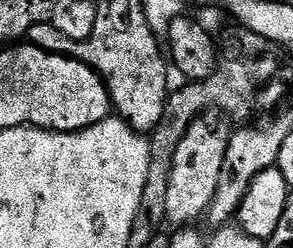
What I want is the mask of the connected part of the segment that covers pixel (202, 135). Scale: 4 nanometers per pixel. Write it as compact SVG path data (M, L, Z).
M203 115L184 131L184 139L180 139L180 147L176 147L176 159L172 159L172 175L168 175L166 220L171 226L190 227L209 214L216 187L220 187L220 171L232 132L231 126L225 123L221 116Z

